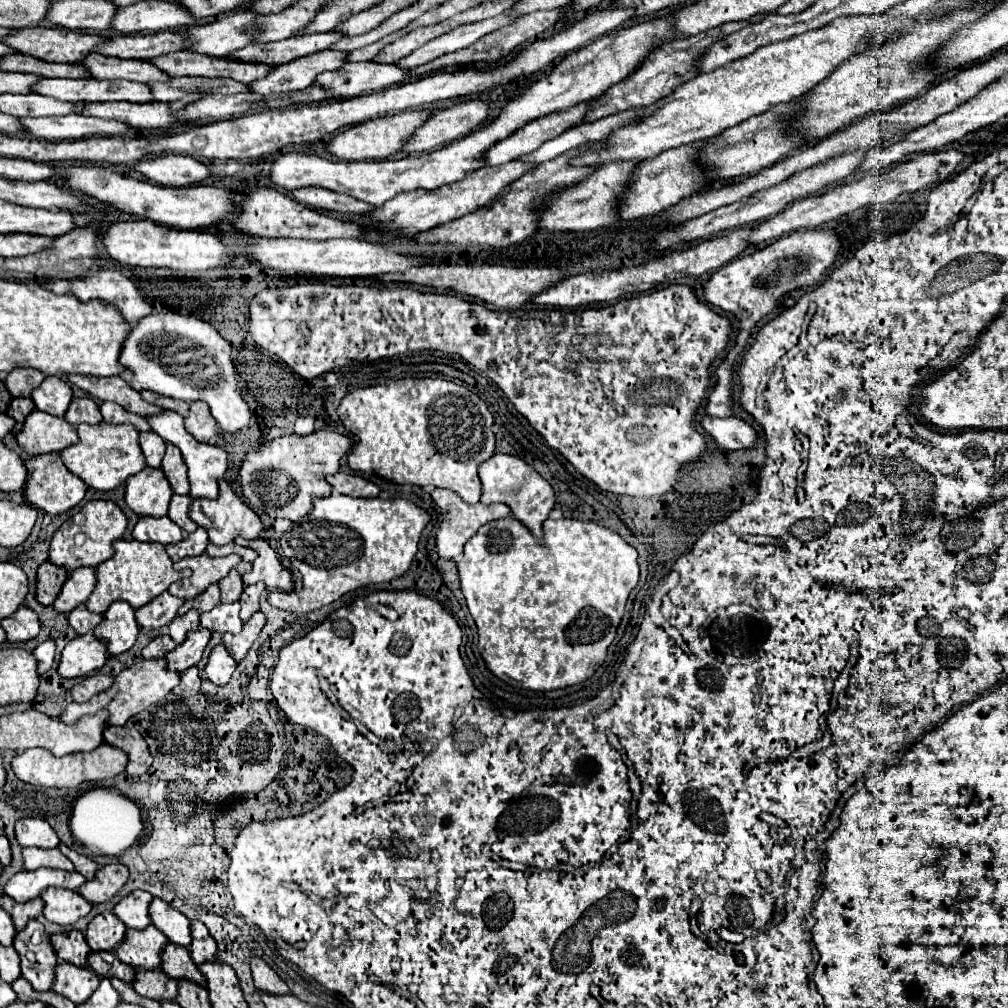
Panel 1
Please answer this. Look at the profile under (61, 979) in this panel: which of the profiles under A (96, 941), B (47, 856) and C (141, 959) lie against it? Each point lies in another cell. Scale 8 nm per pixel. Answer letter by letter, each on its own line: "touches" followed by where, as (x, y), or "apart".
A: apart
B: apart
C: apart

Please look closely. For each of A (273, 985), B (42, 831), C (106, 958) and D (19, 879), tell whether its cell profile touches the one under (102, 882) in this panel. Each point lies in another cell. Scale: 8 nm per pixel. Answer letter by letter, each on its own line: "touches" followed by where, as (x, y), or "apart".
A: apart
B: apart
C: apart
D: touches (81, 885)

